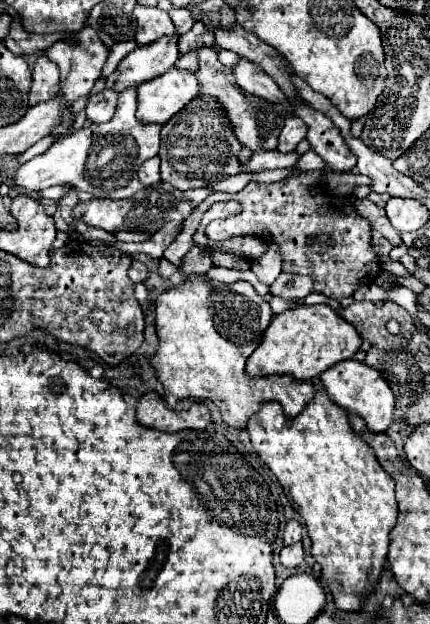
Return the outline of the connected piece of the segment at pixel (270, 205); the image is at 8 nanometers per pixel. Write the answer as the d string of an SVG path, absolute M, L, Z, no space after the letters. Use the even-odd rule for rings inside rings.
M317 170L297 172L273 184L249 182L237 194L211 194L207 200L203 200L197 206L197 210L193 210L193 214L189 214L177 238L163 252L163 258L179 266L185 254L195 246L193 234L197 232L205 210L213 202L225 198L237 198L242 205L241 214L211 222L207 226L207 236L211 240L227 240L233 236L255 236L265 240L265 236L271 236L271 242L279 246L283 258L283 272L303 274L313 278L315 280L313 292L337 300L347 298L359 286L373 284L373 280L381 272L379 256L371 246L371 234L369 234L371 226L363 216L353 216L353 196L349 196L347 200L345 196L327 192L327 180Z

